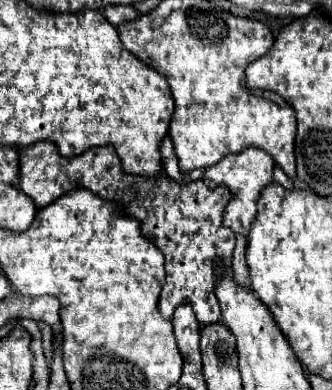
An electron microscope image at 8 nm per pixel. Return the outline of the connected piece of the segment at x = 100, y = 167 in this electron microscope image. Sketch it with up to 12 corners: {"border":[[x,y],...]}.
{"border":[[112,146],[20,150],[18,186],[128,200],[166,256],[158,310],[220,320],[214,260],[232,262],[226,186],[126,174]]}

